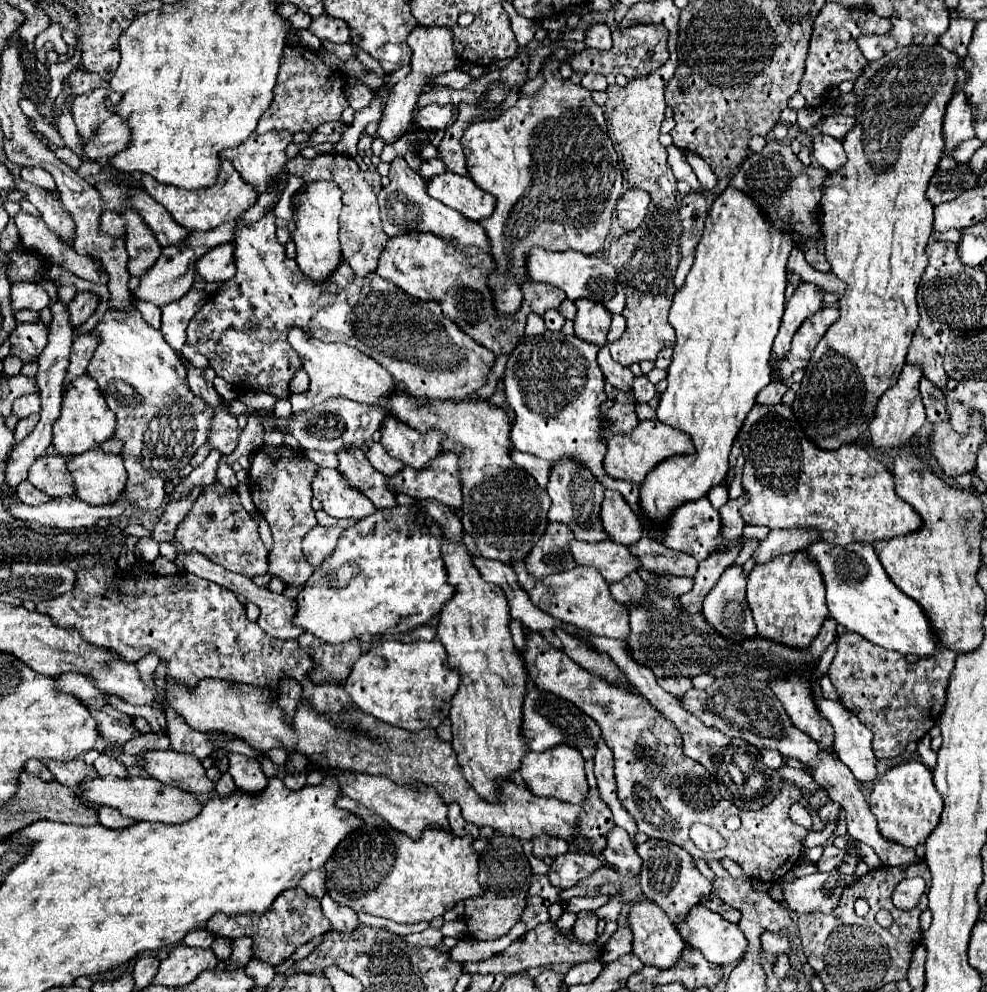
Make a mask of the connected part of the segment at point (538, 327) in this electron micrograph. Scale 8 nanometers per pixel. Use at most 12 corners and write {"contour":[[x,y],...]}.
{"contour":[[528,315],[524,336],[543,335],[541,316]]}

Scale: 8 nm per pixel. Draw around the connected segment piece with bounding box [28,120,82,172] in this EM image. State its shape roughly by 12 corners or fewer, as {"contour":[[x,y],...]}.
{"contour":[[28,124],[36,136],[47,145],[58,159],[76,172],[82,160],[68,147],[57,147]]}

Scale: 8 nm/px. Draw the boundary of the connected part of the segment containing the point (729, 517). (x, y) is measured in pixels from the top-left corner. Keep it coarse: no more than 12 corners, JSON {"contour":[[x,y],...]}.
{"contour":[[747,497],[737,499],[719,509],[723,519],[723,537],[737,543],[745,527],[741,505]]}

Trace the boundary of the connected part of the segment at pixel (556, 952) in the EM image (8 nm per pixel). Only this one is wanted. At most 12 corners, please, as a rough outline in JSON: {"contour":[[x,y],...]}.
{"contour":[[551,921],[465,973],[513,975],[549,963],[599,959]]}

